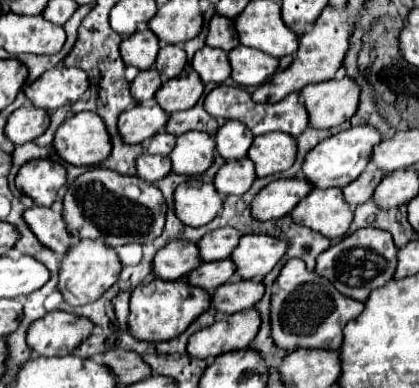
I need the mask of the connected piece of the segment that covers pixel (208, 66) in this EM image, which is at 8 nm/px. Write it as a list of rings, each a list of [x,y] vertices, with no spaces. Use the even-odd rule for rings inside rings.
[[[204,45],[200,51],[196,51],[192,67],[204,83],[224,83],[230,77],[230,61],[226,59],[226,55],[226,51]]]

